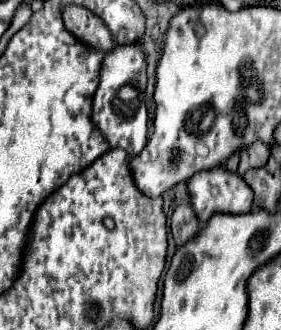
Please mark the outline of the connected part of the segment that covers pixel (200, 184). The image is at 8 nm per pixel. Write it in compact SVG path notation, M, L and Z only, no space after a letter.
M223 166L197 172L189 178L187 190L201 224L205 224L215 212L245 214L253 206L251 188L239 174L227 172Z

